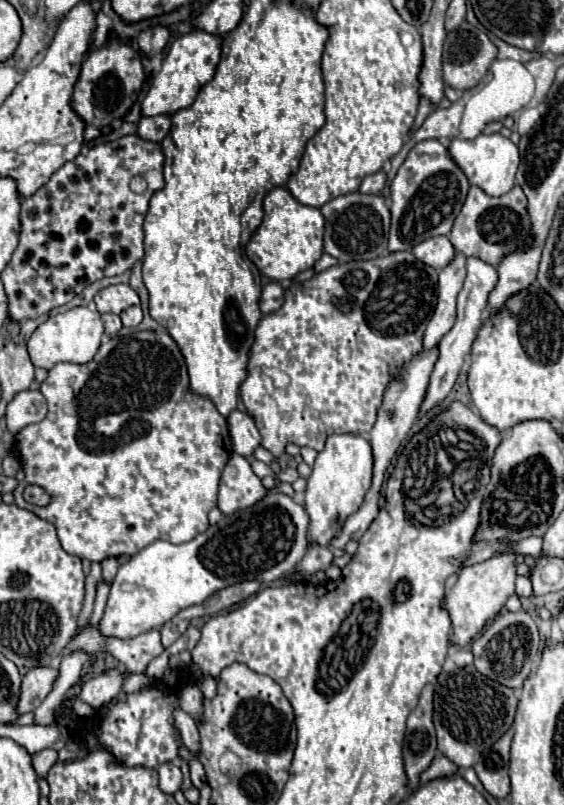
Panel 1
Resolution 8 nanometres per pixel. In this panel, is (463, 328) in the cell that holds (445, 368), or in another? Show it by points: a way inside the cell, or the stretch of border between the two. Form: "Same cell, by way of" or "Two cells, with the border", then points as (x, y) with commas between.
Same cell, by way of (449, 362)

